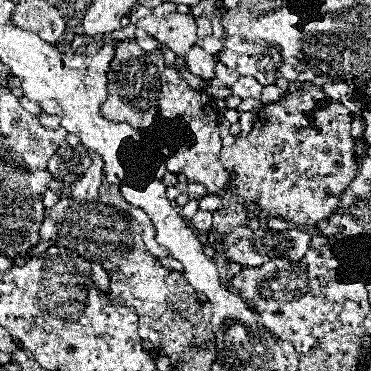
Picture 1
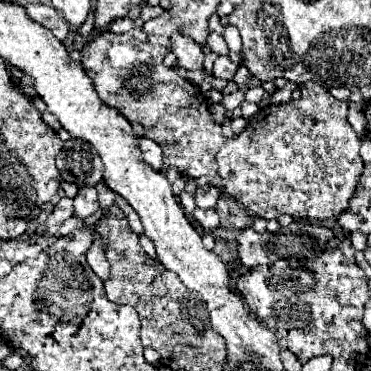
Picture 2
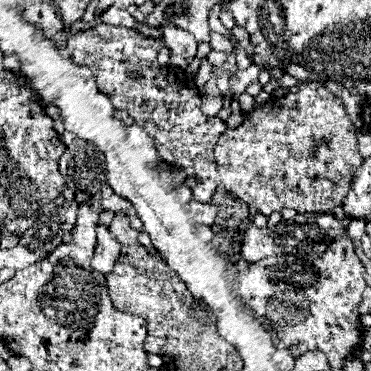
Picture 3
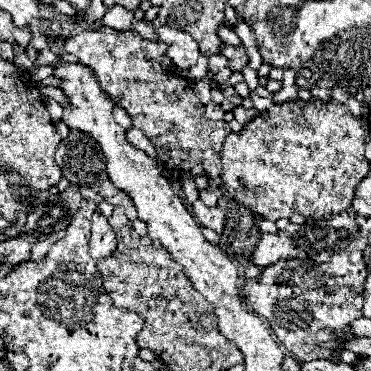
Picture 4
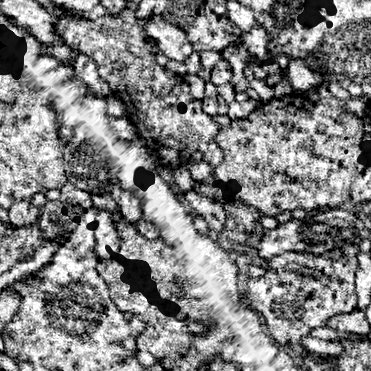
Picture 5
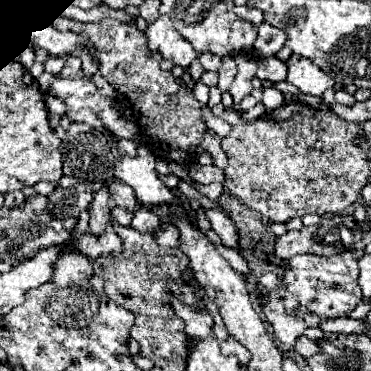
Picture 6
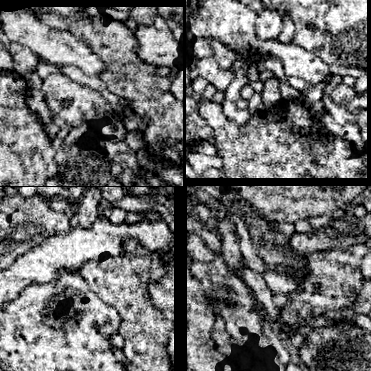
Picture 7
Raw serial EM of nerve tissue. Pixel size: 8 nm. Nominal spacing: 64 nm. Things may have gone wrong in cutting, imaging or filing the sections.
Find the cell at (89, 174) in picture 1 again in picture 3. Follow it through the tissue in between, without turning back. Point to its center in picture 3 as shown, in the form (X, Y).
(58, 314)

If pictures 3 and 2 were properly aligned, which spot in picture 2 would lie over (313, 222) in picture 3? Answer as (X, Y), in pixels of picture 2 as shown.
(317, 228)

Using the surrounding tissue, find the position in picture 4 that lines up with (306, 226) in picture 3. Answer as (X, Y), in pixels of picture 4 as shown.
(310, 232)

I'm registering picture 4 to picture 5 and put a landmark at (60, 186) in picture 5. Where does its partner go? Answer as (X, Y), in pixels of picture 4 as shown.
(55, 180)

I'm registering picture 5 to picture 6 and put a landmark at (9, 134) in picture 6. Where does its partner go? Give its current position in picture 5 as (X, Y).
(14, 140)

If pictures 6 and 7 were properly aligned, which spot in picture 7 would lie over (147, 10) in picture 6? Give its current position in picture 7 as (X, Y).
(144, 17)

